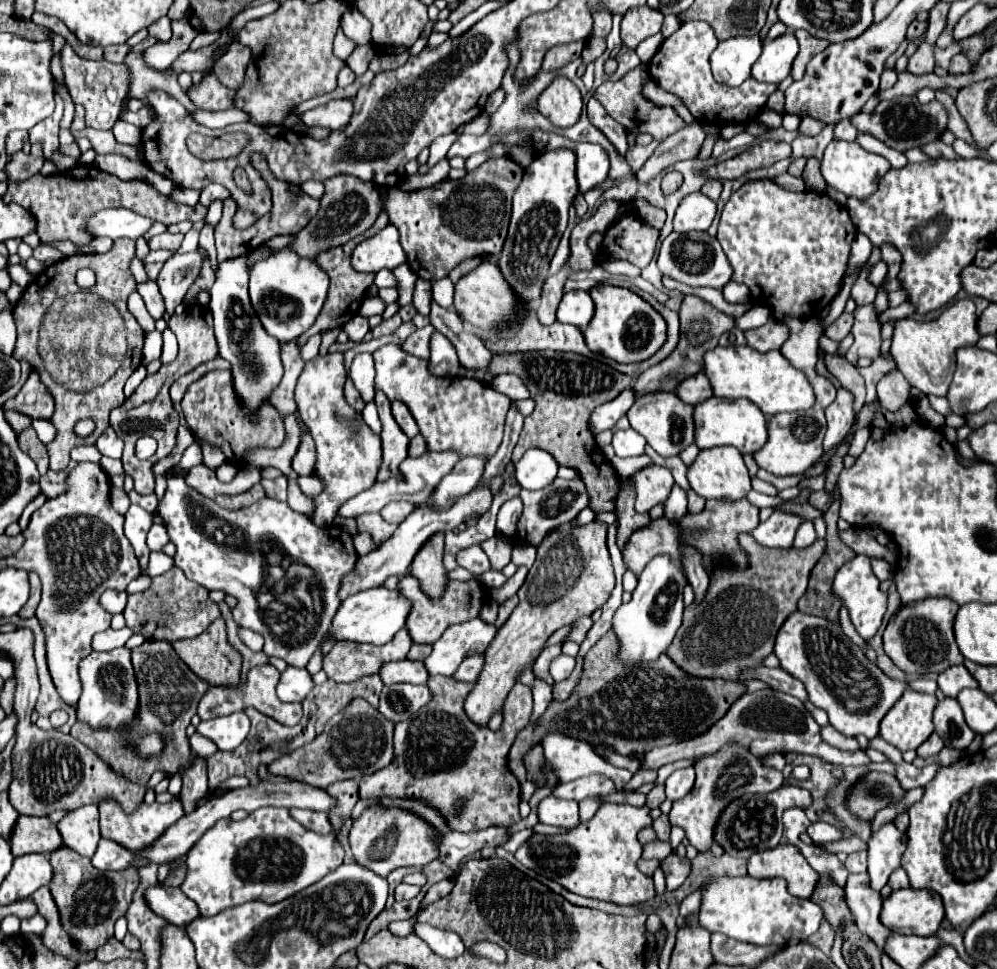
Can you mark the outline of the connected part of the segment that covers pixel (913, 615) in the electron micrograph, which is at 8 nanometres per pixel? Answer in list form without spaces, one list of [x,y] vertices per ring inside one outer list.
[[[931,599],[931,601],[917,601],[915,605],[901,607],[893,619],[889,621],[883,641],[885,641],[885,653],[893,659],[893,663],[903,669],[905,673],[941,673],[943,669],[951,665],[961,665],[965,657],[959,653],[955,633],[953,633],[953,621],[955,611],[959,611],[959,605],[951,599]]]

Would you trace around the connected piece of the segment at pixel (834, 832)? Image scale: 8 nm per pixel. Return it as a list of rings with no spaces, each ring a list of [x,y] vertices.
[[[817,821],[817,823],[811,823],[811,825],[809,825],[807,835],[813,839],[813,843],[835,841],[835,839],[841,839],[841,829],[837,829],[835,825],[829,825],[829,823]]]

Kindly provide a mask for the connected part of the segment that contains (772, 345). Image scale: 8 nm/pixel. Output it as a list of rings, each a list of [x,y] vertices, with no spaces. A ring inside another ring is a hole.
[[[769,321],[763,327],[745,331],[747,345],[761,353],[767,353],[771,349],[781,349],[787,337],[789,337],[789,331],[783,325],[779,325],[779,321]]]

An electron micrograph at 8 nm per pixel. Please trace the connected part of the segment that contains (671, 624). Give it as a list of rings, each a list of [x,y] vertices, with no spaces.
[[[655,557],[651,565],[641,573],[639,585],[633,591],[629,603],[621,605],[611,621],[611,629],[619,641],[617,661],[623,665],[639,665],[657,661],[661,653],[667,653],[677,629],[683,621],[683,589],[685,577],[675,565],[671,565],[669,557]]]

